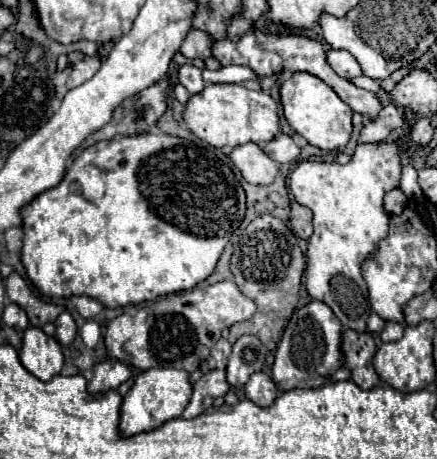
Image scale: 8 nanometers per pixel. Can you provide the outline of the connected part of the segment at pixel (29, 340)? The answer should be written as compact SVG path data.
M27 327L23 347L19 351L23 367L41 381L49 381L63 369L63 351L55 337L49 337L39 327Z

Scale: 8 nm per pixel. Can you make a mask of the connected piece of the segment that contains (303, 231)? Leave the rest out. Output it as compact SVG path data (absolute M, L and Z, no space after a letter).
M293 201L289 221L291 221L291 229L297 237L301 237L301 239L311 237L311 233L313 233L313 213L311 213L311 209L307 209L307 207L299 205L297 201Z

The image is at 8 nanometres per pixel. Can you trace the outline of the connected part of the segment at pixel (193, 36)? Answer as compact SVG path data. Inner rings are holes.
M191 29L187 39L183 41L181 49L183 49L183 55L187 59L207 59L207 57L213 57L211 49L213 49L213 37L207 33L207 31L199 31L199 29Z

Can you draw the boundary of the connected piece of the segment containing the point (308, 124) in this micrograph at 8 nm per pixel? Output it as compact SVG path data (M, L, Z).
M295 73L281 87L281 103L285 119L295 133L309 141L309 145L315 145L323 151L339 151L349 143L353 133L353 111L319 77L311 73Z

